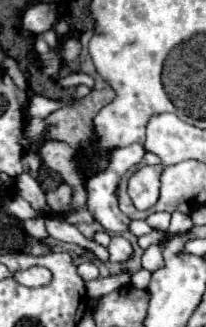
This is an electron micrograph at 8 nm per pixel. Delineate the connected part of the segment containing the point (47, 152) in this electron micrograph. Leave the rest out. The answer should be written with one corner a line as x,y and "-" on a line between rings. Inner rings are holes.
46,141
46,145
40,151
42,161
56,173
60,173
62,181
66,181
68,185
72,185
74,197
72,197
72,205
84,207
86,203
86,191
84,191
84,177
78,171
78,161
76,161
76,149
72,149
70,145
62,143
62,141

